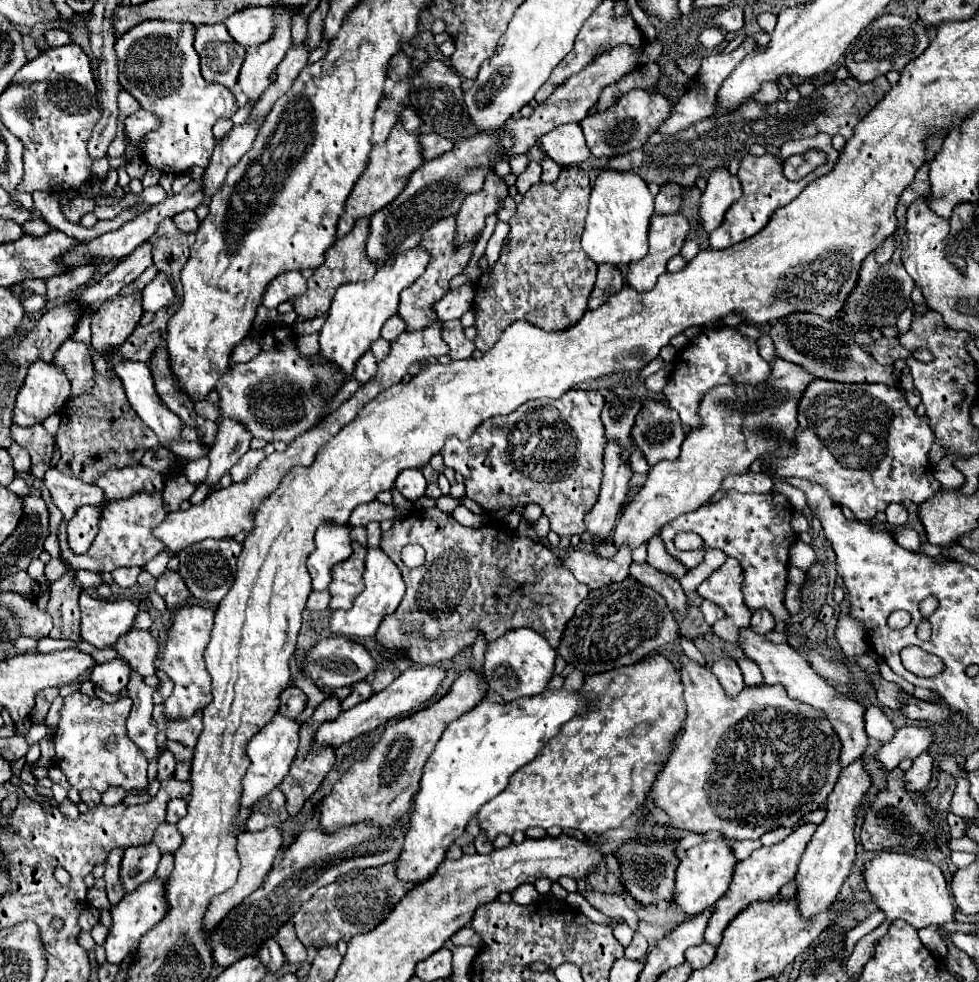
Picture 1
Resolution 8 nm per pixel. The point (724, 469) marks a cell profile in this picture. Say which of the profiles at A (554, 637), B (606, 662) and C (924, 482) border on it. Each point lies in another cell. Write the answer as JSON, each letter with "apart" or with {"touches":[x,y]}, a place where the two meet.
{"A":{"touches":[573,574]},"B":{"touches":[609,584]},"C":{"touches":[797,410]}}

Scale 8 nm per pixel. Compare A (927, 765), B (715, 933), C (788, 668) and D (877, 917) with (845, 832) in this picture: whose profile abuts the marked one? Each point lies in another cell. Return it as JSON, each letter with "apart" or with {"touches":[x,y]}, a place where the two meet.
{"A":"apart","B":{"touches":[803,852]},"C":{"touches":[851,763]},"D":"apart"}

